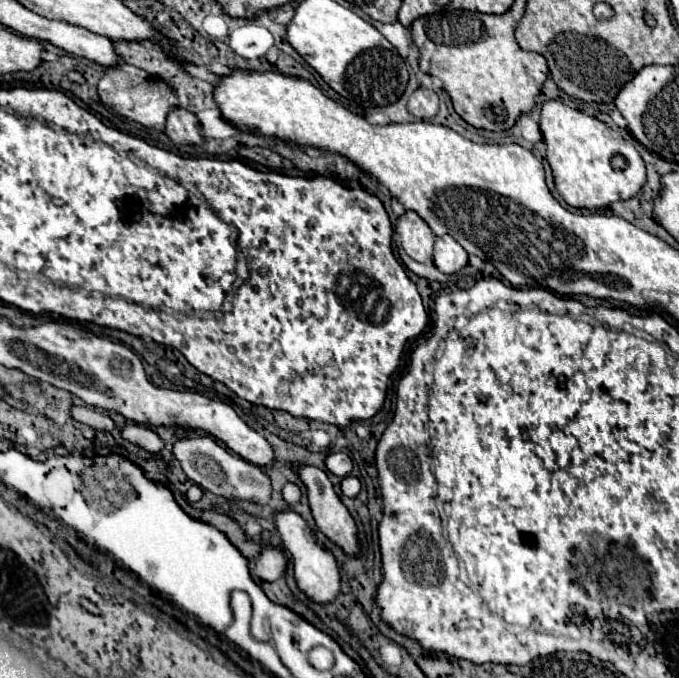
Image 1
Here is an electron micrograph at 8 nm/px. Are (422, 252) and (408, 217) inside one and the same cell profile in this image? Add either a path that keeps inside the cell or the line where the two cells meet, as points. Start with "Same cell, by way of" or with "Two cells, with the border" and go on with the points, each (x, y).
Same cell, by way of (410, 244)

